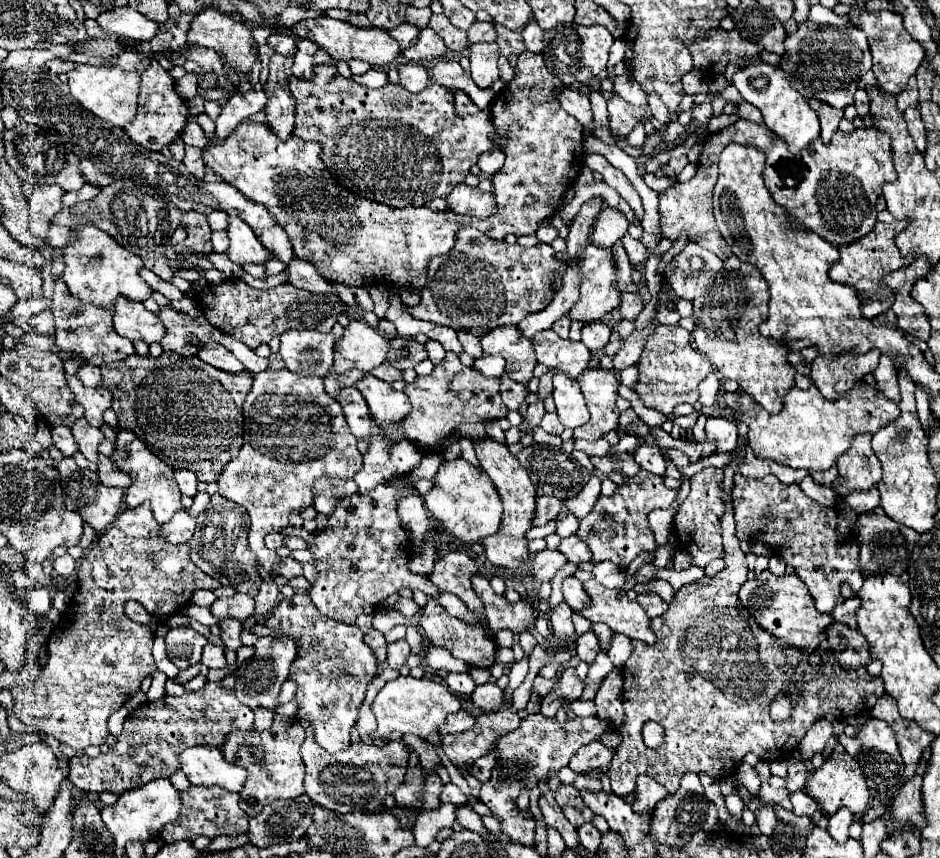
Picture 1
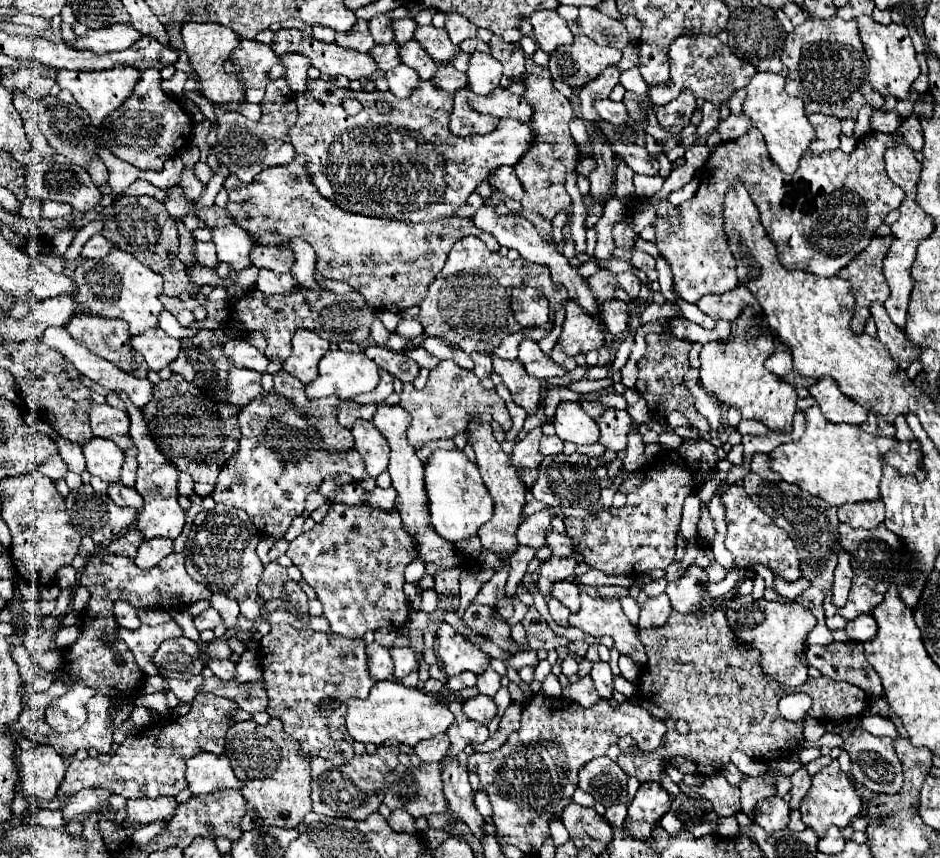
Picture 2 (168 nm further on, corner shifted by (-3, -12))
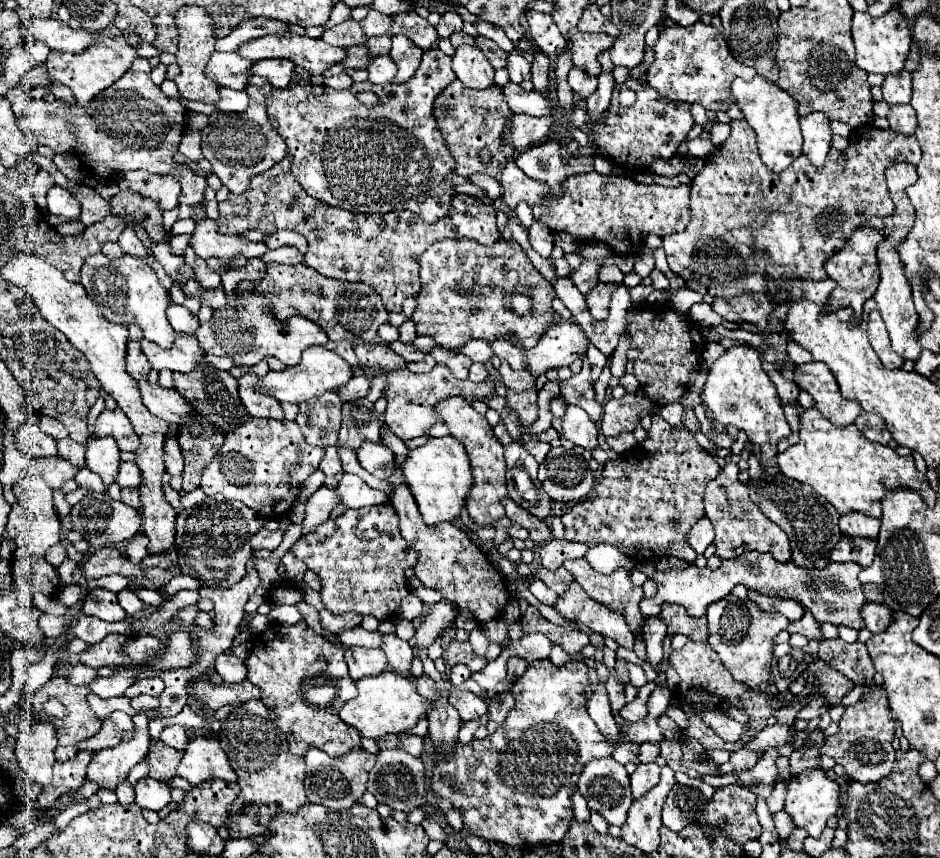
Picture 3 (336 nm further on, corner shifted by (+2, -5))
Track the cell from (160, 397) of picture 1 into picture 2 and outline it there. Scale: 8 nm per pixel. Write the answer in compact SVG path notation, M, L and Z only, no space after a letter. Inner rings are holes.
M177 374L159 382L155 386L153 400L145 406L145 418L157 446L181 472L189 472L193 476L193 490L197 496L209 496L213 492L219 470L239 448L241 434L237 414L237 406L219 406Z

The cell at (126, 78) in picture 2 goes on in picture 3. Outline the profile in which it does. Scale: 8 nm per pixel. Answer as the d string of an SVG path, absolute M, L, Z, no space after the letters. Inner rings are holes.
M110 25L110 27L106 27L102 31L102 35L100 35L96 45L88 47L82 53L62 53L62 51L51 50L46 64L49 77L56 83L62 83L68 89L72 89L72 93L76 97L76 103L84 107L100 91L108 89L112 83L116 83L124 75L124 71L130 69L134 59L136 59L136 51L128 45L128 41L122 35L122 31L118 27L114 27L114 25Z

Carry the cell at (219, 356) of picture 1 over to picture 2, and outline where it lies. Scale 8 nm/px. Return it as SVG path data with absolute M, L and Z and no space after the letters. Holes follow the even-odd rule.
M233 368L229 372L229 402L245 408L251 400L263 394L261 388L261 374L255 370L241 370Z

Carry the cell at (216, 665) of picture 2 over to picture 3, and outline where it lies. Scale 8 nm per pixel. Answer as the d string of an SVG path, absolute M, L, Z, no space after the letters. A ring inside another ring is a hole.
M226 653L214 659L214 669L226 683L240 683L246 679L246 673L248 673L244 661L240 661L234 655L226 655Z

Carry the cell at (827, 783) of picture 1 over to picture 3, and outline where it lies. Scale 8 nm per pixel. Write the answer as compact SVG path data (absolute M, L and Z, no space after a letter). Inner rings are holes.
M808 769L790 781L784 809L792 815L796 827L806 829L810 837L820 837L828 817L836 815L836 811L840 809L840 785L830 779L822 769Z

